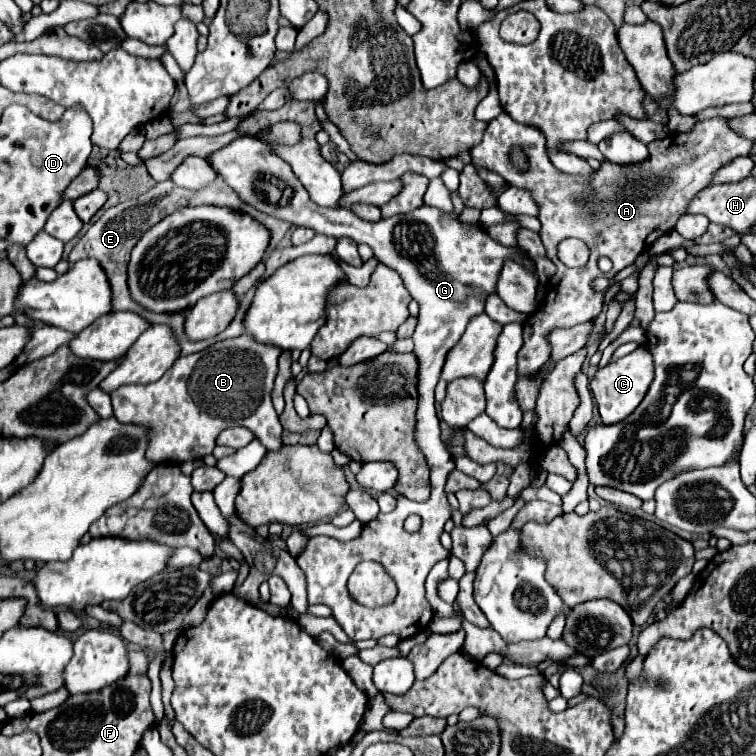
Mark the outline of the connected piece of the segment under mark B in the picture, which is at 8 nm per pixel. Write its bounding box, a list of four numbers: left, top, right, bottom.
[111,334,283,464]

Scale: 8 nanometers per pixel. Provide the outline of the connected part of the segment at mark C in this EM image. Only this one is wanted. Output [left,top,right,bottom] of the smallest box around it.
[589,346,653,424]

